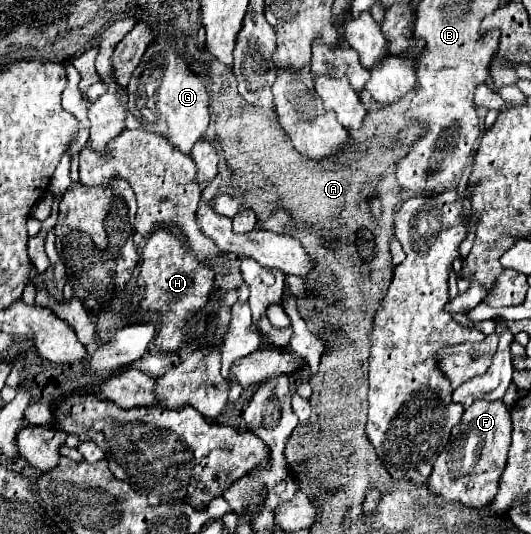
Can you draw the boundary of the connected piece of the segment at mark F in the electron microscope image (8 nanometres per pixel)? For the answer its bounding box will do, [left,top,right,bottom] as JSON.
[429,400,511,508]

